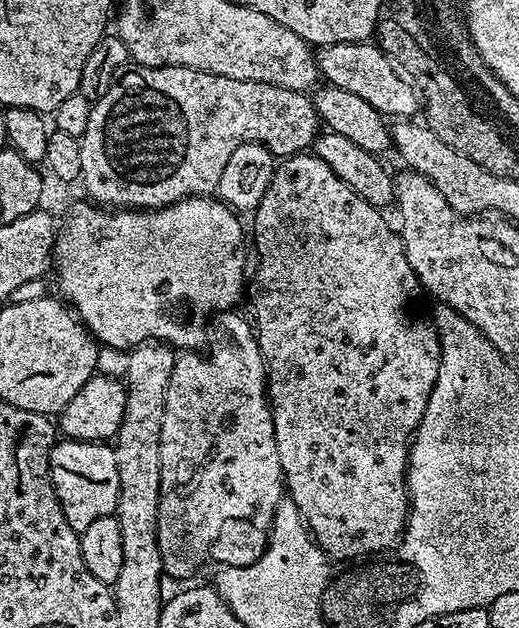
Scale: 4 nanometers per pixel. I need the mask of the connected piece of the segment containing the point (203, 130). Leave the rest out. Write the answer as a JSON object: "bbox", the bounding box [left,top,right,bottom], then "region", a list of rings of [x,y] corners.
{"bbox":[80,65,319,210],"region":[[[134,65],[132,68],[120,71],[119,77],[113,81],[111,88],[107,88],[107,92],[103,92],[101,99],[93,103],[91,120],[87,120],[87,132],[83,132],[80,139],[81,155],[83,156],[80,181],[85,182],[85,190],[90,194],[86,195],[102,207],[156,210],[159,206],[169,206],[170,203],[178,202],[181,198],[212,195],[219,184],[219,176],[223,176],[223,168],[227,168],[227,156],[231,156],[231,152],[235,152],[235,148],[239,148],[241,142],[263,144],[278,159],[282,159],[289,157],[290,154],[308,151],[318,133],[319,119],[317,109],[313,106],[313,99],[308,93],[300,90],[288,90],[251,80],[235,80],[222,74],[213,74],[209,70],[196,70],[186,66]]]}

